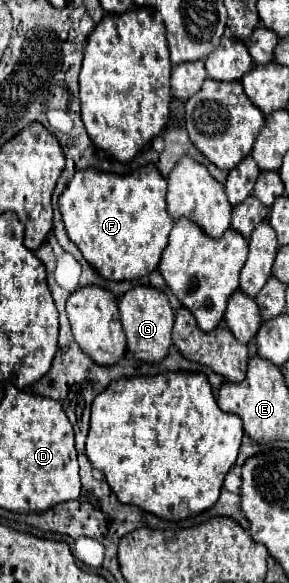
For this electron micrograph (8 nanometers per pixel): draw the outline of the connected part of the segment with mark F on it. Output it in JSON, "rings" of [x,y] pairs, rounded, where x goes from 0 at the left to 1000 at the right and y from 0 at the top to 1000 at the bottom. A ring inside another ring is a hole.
{"rings":[[[529,280],[453,300],[280,290],[204,338],[204,362],[239,410],[273,424],[294,448],[384,482],[446,482],[543,461],[599,379],[571,352],[578,310]]]}

